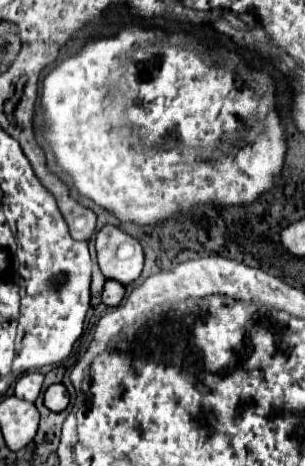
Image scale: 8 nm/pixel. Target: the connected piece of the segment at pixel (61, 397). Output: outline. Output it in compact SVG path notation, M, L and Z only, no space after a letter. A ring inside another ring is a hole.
M56 383L56 385L50 385L44 393L44 405L50 409L50 411L64 411L68 407L68 393L66 393L66 387L62 383Z

